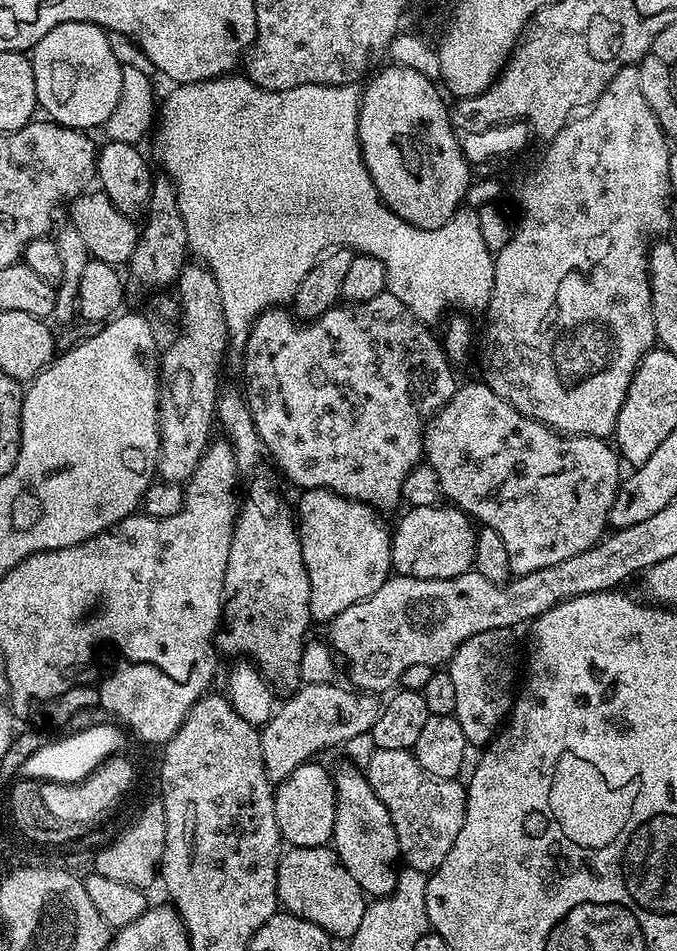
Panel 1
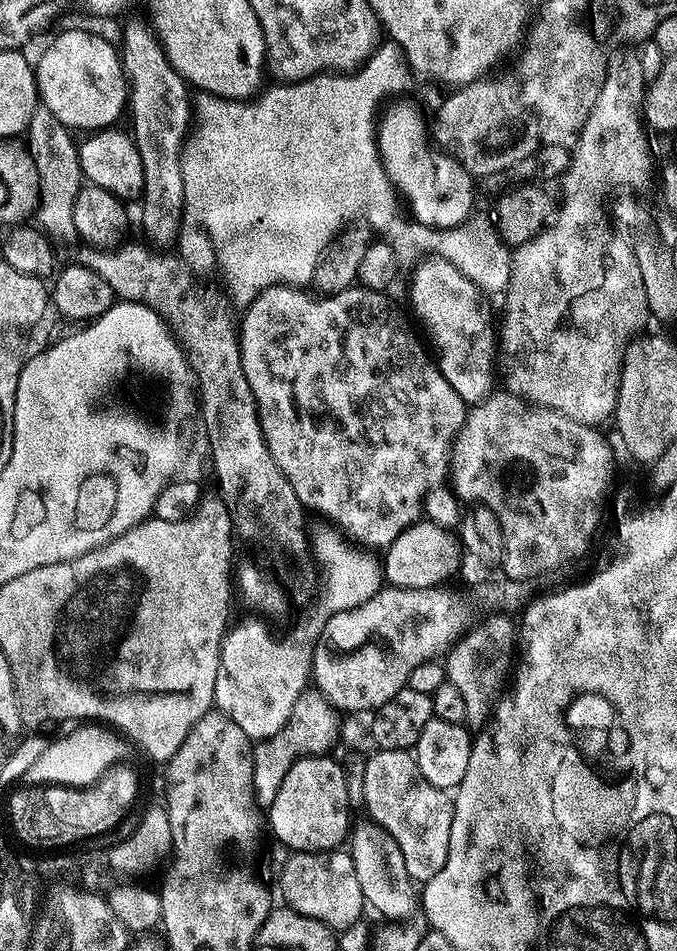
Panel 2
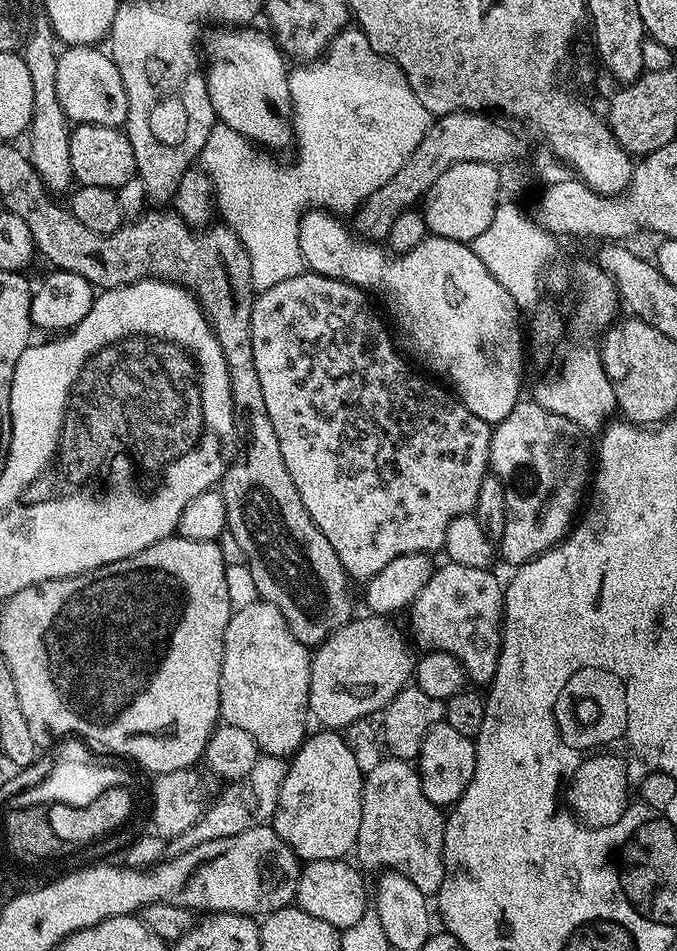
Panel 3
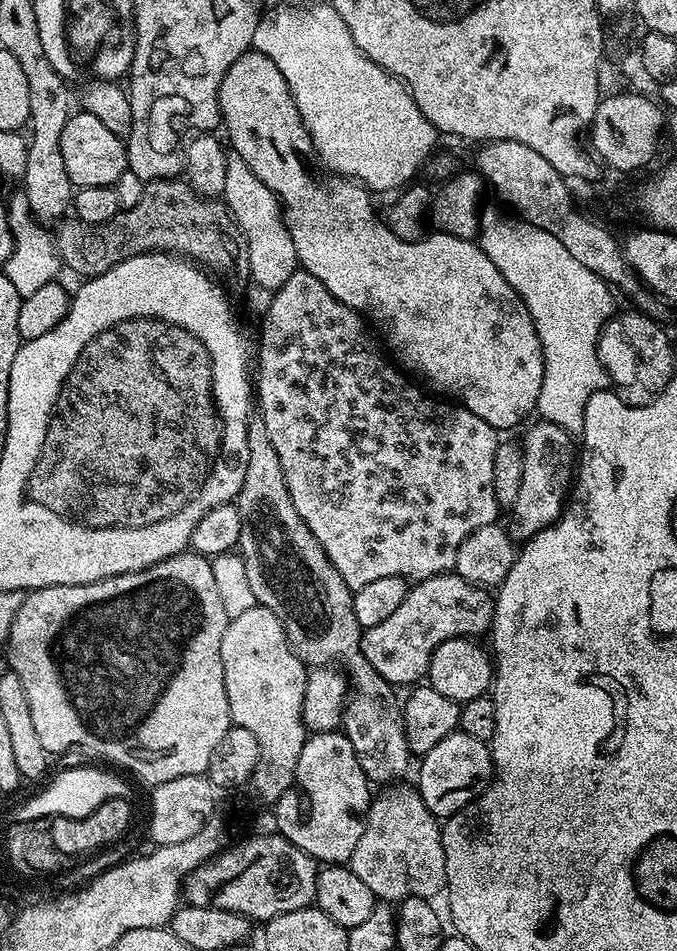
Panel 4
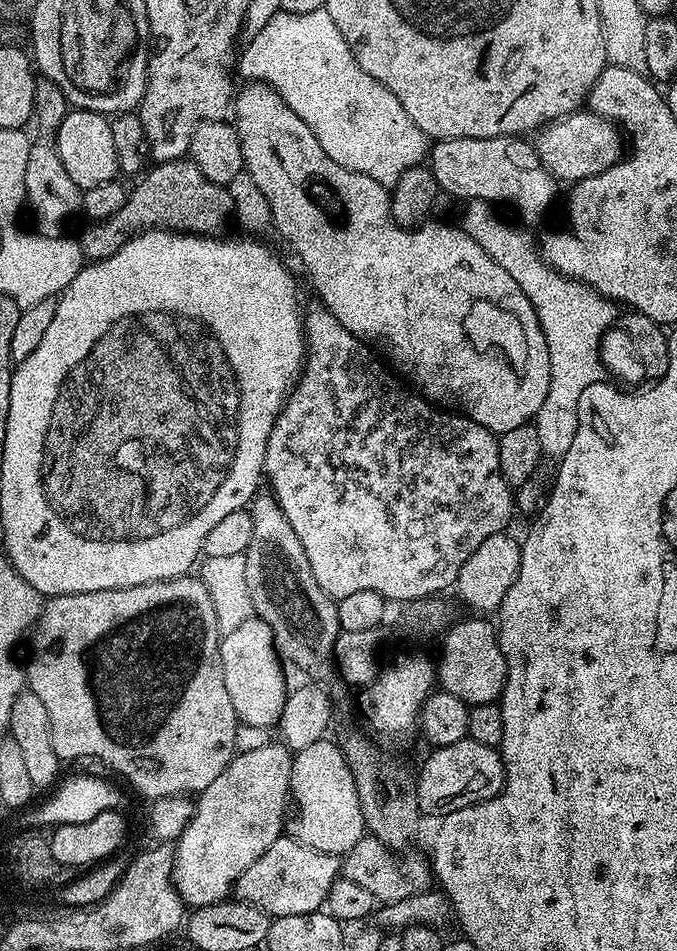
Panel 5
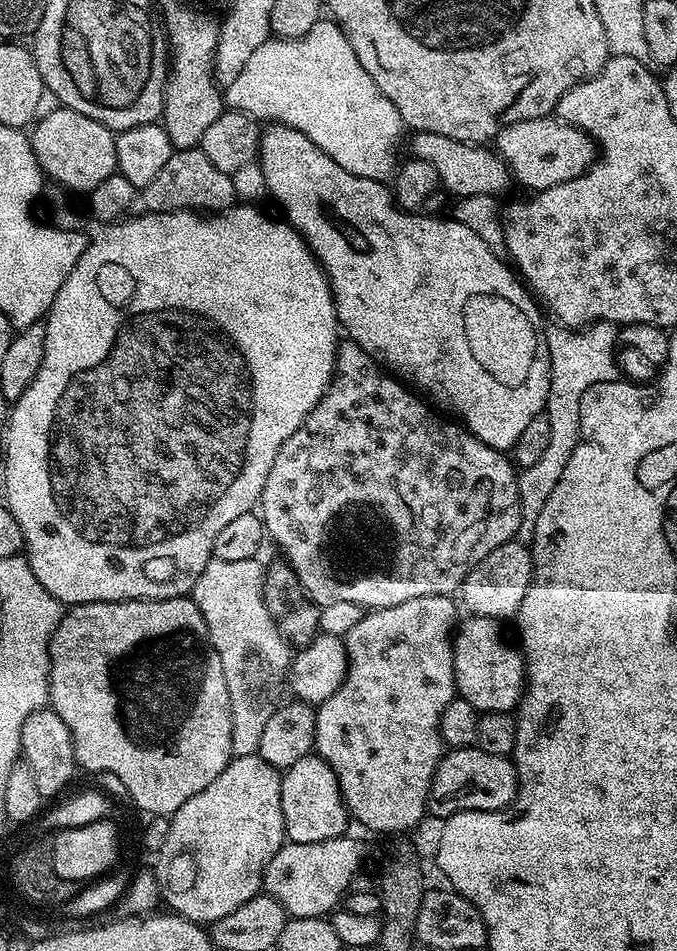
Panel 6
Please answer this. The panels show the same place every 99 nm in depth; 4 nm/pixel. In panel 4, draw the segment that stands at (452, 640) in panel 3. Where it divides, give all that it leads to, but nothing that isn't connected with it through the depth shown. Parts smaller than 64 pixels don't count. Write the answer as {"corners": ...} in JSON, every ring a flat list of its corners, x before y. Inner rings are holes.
{"corners":[[455,571,443,572,425,580,417,580,409,587,402,606,378,622,378,626,363,629,360,638,360,652,370,662,379,676,393,686,415,685,428,675,430,658,442,642,450,642,455,636,480,638,492,626,494,596,489,589,466,582]]}

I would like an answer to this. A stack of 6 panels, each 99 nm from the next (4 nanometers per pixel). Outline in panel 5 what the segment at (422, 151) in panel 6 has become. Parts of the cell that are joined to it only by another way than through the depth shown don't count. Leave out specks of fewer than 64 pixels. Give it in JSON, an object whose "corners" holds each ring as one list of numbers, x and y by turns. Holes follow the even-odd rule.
{"corners":[[515,136,494,138,454,138,437,140,430,148,430,167,436,187,464,202,487,202,493,206,509,204,518,215,536,224,556,200,558,181,551,176,527,139]]}

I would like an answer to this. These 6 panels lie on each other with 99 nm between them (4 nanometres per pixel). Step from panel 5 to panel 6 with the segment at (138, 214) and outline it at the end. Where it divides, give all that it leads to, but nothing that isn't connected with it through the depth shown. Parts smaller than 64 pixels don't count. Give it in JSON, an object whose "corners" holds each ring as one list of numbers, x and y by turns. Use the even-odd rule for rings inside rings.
{"corners":[[199,147,181,148,173,151,172,156,154,174,154,178,145,188,136,193,134,208,137,213,178,212,195,210,201,214,223,214,237,203,234,182,229,173,218,170,210,158]]}

